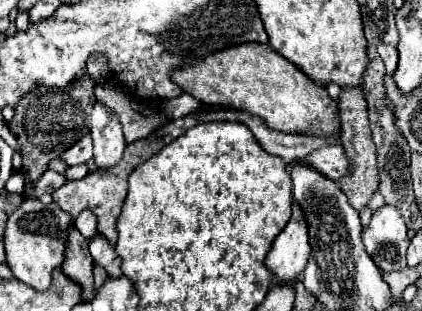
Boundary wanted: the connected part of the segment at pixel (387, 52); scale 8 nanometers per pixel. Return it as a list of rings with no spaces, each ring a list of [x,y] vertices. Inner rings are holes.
[[[378,44],[378,56],[382,58],[384,66],[386,66],[386,74],[394,74],[394,66],[396,66],[396,48],[388,46],[388,44]]]

